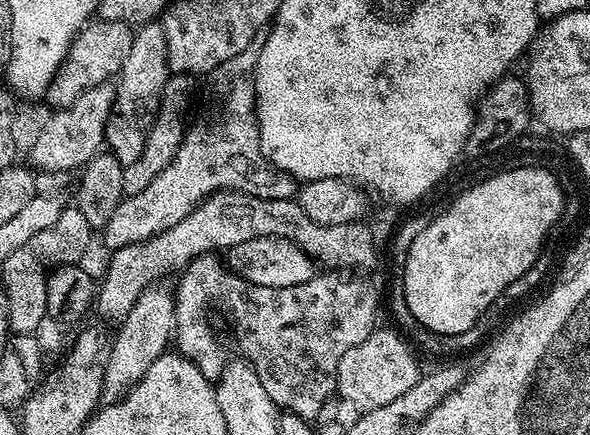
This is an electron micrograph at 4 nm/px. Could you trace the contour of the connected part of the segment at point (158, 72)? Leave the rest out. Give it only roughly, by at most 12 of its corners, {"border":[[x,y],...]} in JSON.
{"border":[[145,21],[115,76],[116,114],[154,118],[171,76],[164,26]]}

